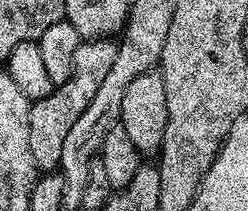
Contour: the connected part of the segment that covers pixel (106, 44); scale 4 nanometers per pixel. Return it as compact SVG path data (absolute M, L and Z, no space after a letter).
M111 37L80 42L75 54L75 68L69 81L58 84L44 99L36 99L30 104L29 144L40 172L46 173L58 168L65 136L69 134L69 129L73 129L77 117L85 113L89 101L93 101L93 97L97 94L97 89L101 89L101 81L105 81L105 73L109 73L113 61L117 61L118 48L118 42Z

